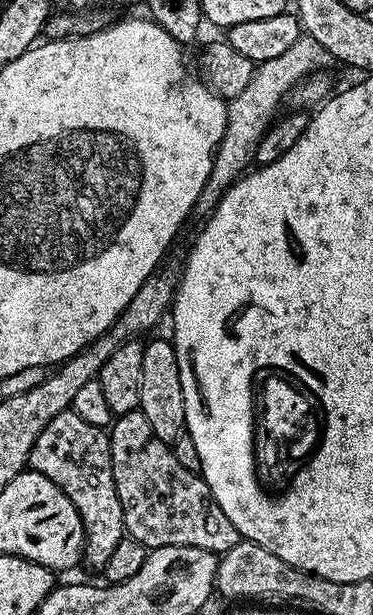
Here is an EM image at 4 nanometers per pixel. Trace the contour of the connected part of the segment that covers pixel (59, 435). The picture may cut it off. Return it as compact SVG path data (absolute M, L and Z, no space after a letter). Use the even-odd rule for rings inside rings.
M70 411L58 413L45 431L37 435L29 465L69 495L83 524L83 561L99 571L106 570L117 543L121 543L125 536L121 499L117 499L117 487L113 483L110 436L93 427L93 423L85 423L81 415Z

